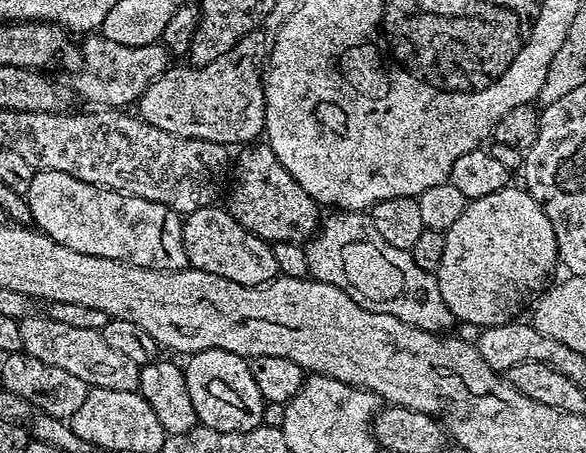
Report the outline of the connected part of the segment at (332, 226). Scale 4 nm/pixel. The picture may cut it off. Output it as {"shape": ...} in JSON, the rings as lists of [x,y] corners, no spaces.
{"shape":[[[331,212],[322,219],[315,234],[306,243],[309,275],[314,281],[341,288],[349,300],[369,312],[397,316],[405,324],[413,324],[431,334],[443,334],[456,325],[453,312],[441,300],[439,279],[435,274],[417,268],[410,250],[393,248],[373,228],[367,212]]]}

